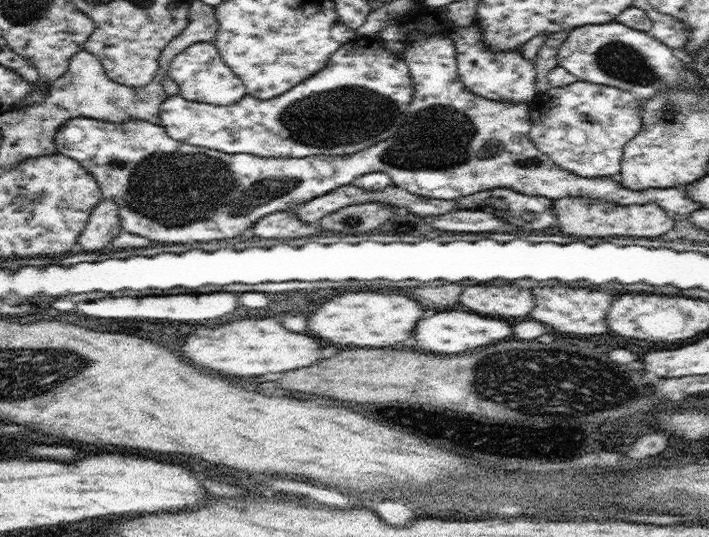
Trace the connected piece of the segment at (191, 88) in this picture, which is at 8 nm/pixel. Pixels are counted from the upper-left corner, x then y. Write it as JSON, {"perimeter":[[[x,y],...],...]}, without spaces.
{"perimeter":[[[197,42],[179,52],[168,67],[168,75],[180,85],[178,94],[186,100],[215,105],[230,105],[244,97],[246,87],[239,76],[222,61],[215,44],[211,42]]]}

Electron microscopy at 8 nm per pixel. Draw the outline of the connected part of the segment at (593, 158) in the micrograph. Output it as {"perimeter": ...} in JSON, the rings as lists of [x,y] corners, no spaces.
{"perimeter":[[[577,80],[572,84],[564,85],[564,87],[550,87],[550,90],[546,92],[539,92],[534,99],[530,102],[530,138],[532,142],[539,148],[540,151],[547,154],[552,162],[578,176],[596,178],[598,176],[614,176],[614,174],[620,174],[623,148],[628,141],[632,140],[640,129],[642,129],[642,116],[640,116],[640,107],[642,104],[640,100],[631,92],[625,91],[624,89],[614,88],[605,84],[591,83],[585,80]]]}

